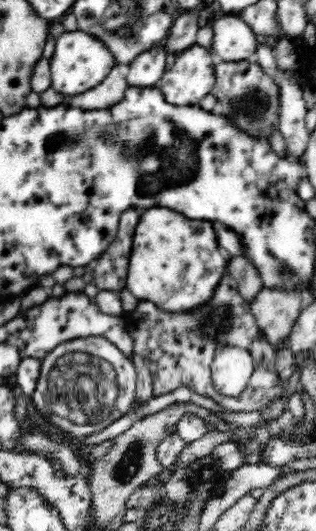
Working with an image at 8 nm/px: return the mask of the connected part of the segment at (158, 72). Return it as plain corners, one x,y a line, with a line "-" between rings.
161,45
152,47
150,52
142,52
140,56
136,56
130,64
130,72
126,76
130,86
154,86
162,74
164,74
164,66
166,66
166,51

